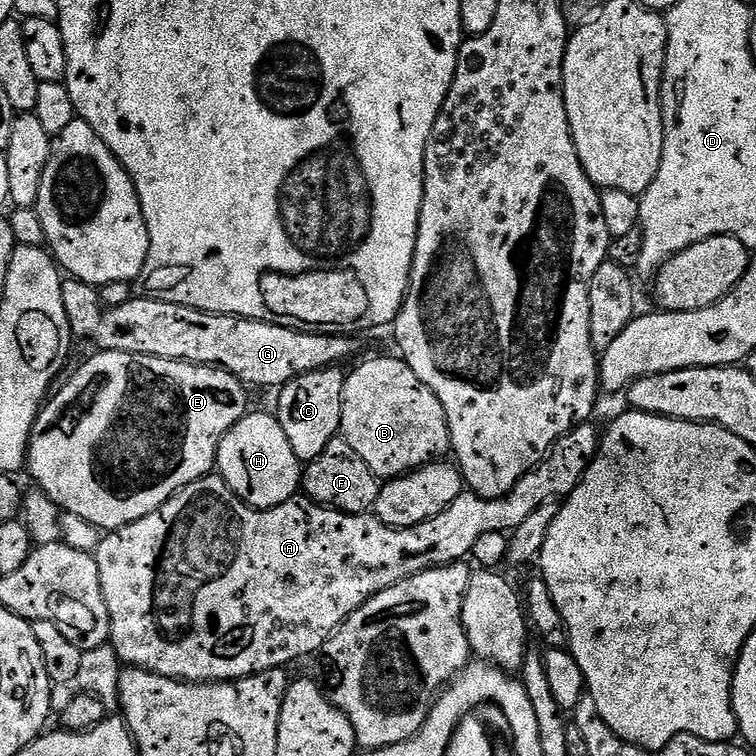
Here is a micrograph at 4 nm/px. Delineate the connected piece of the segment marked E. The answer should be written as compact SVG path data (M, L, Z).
M97 351L95 355L90 357L64 385L61 383L40 409L40 416L36 419L36 425L32 427L32 441L28 444L26 472L32 475L31 483L41 488L50 498L54 498L54 502L67 515L82 518L101 530L115 530L146 518L146 514L158 510L175 492L180 492L186 486L190 486L190 482L202 479L216 468L216 455L222 438L250 411L249 389L225 368L211 368L191 364L185 360L167 360L125 352Z

